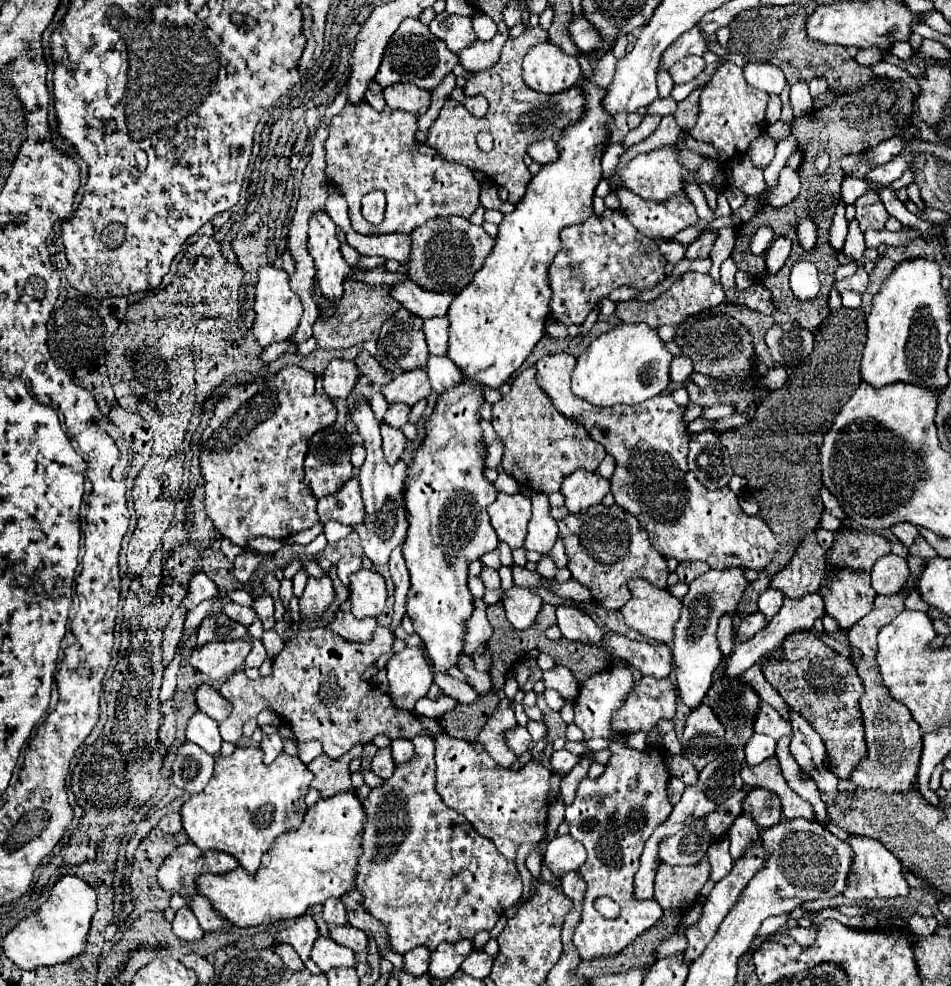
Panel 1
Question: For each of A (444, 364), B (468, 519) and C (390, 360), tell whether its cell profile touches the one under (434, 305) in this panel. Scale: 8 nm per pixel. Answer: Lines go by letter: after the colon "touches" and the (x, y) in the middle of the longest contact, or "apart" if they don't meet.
A: apart
B: touches (450, 304)
C: touches (412, 313)

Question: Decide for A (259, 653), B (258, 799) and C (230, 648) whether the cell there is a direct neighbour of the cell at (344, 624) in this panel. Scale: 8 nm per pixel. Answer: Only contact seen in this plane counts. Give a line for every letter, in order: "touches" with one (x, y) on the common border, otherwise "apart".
A: apart
B: apart
C: apart

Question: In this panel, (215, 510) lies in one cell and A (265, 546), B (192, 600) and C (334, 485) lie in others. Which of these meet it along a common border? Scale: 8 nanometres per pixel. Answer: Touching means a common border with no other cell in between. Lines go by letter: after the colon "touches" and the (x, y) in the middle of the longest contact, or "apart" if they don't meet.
A: touches (264, 536)
B: apart
C: touches (304, 460)

